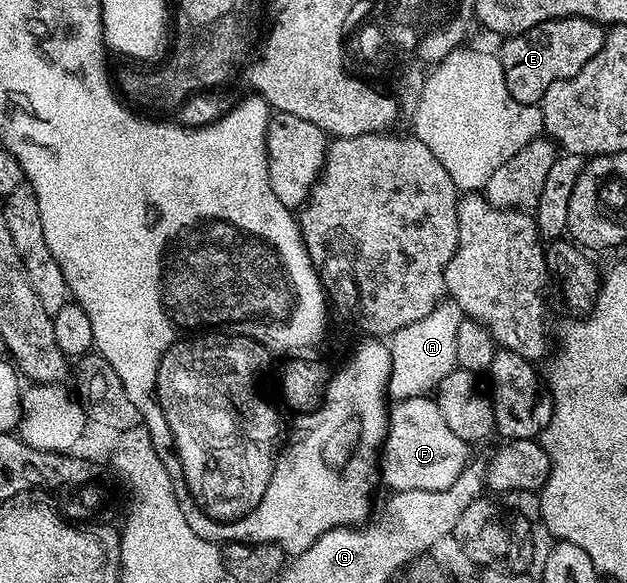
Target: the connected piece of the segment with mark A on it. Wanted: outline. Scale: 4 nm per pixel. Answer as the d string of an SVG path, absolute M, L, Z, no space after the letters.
M442 299L440 304L419 322L411 322L411 326L403 326L403 330L392 333L388 341L391 370L389 371L388 395L394 401L429 396L457 368L455 358L455 337L459 330L459 322L463 318L460 306L454 300Z

